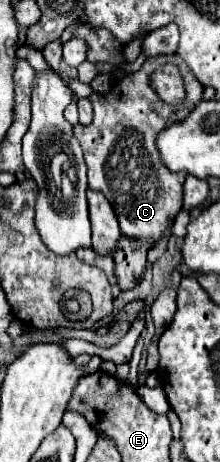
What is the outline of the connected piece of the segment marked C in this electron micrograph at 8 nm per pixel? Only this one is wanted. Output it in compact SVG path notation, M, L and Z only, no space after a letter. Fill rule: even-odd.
M161 55L147 59L139 71L117 79L109 93L101 95L93 91L89 95L95 111L93 121L87 127L75 125L73 133L83 149L89 189L97 189L107 197L125 237L133 237L135 241L149 241L149 245L155 247L161 241L165 229L173 223L175 215L181 211L183 183L187 175L171 173L163 167L155 149L155 135L177 117L183 119L187 113L191 113L193 107L197 107L201 101L201 93L203 87L185 67L181 57ZM167 63L177 65L181 79L185 81L185 101L181 105L159 101L159 97L155 97L155 89L149 85L151 73L155 73L159 65Z

